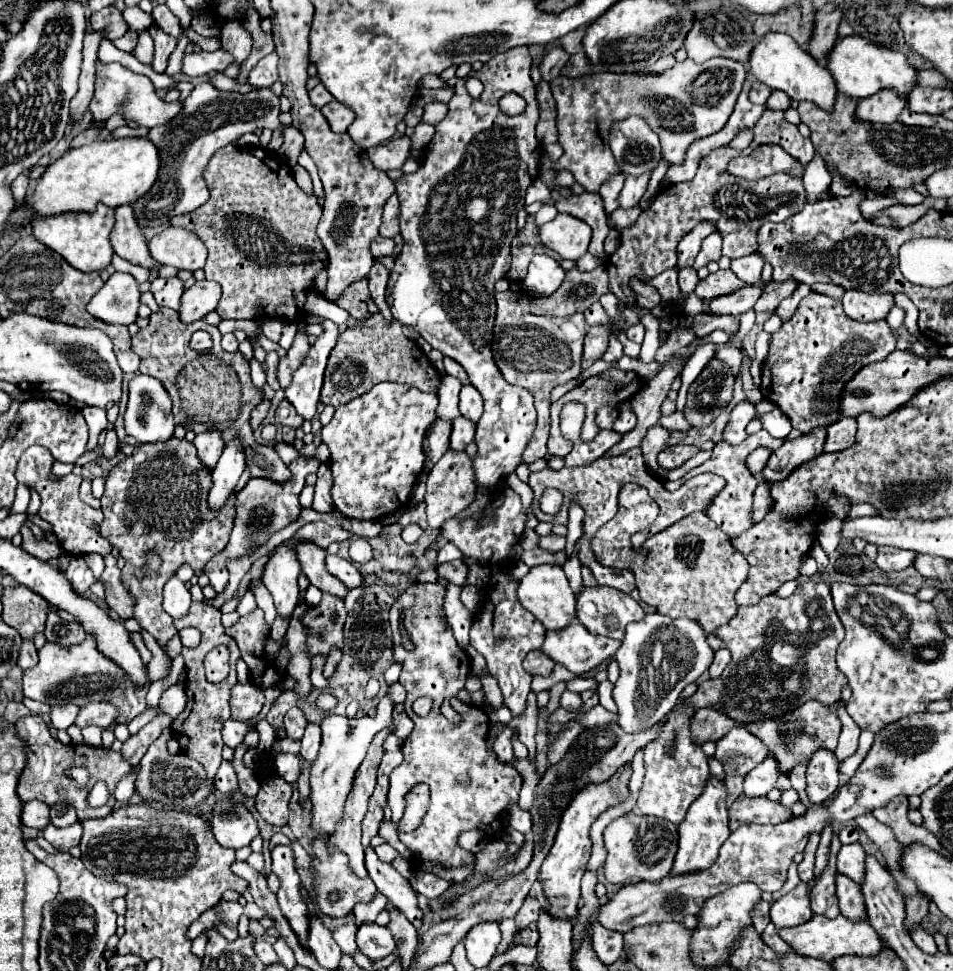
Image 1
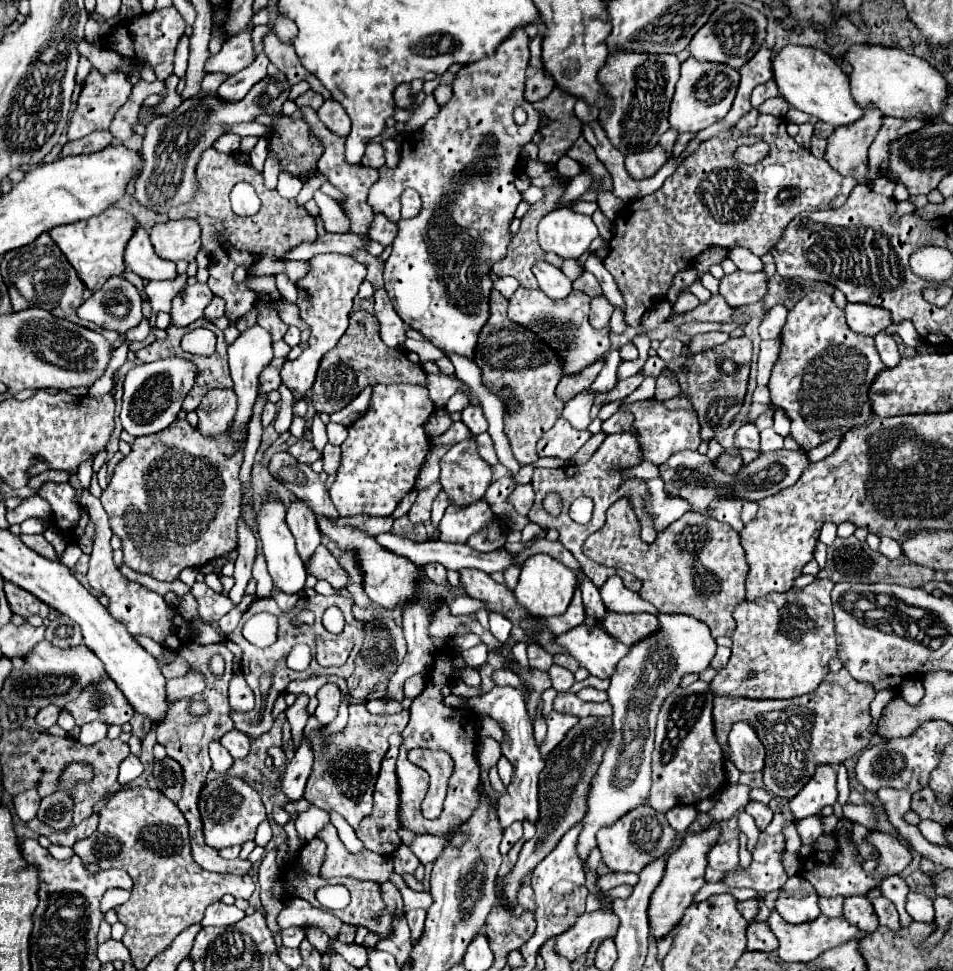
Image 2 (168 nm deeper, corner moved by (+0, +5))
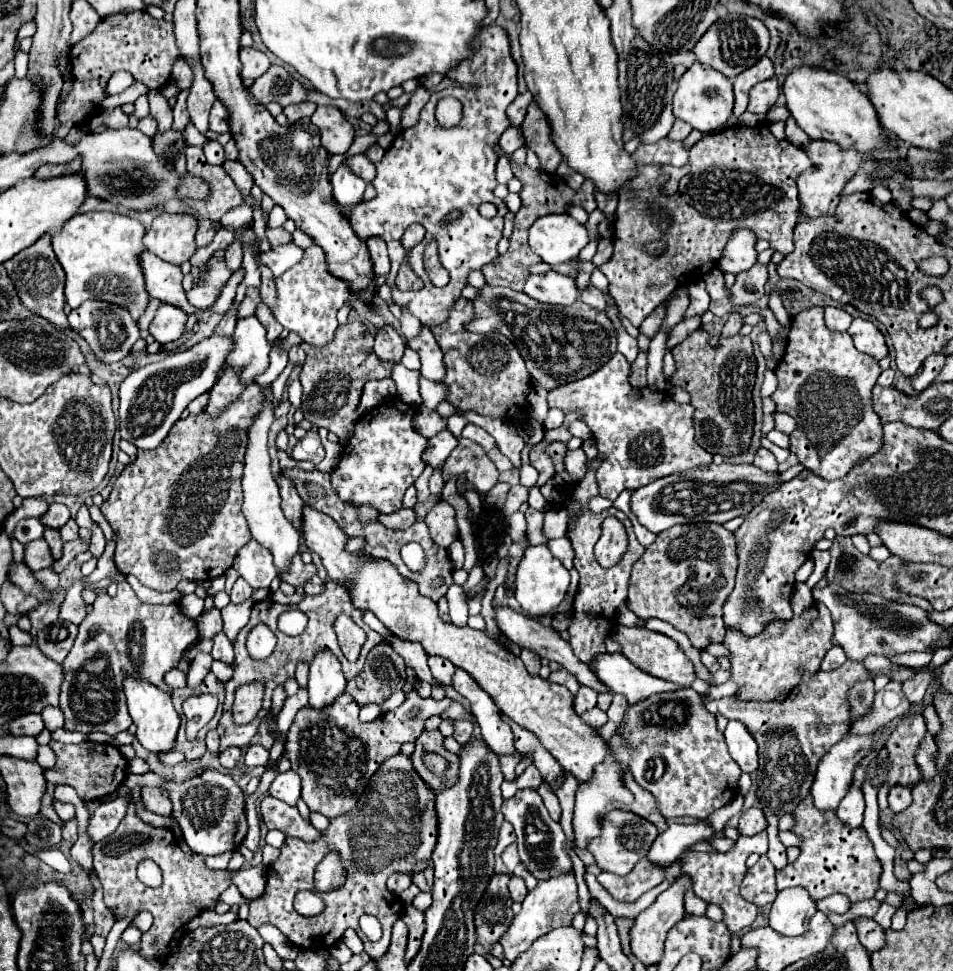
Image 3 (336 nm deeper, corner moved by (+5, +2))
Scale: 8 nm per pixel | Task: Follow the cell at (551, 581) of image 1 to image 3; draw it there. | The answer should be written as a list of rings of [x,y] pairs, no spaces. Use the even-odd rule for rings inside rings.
[[[530,545],[518,565],[518,571],[516,571],[514,597],[518,599],[518,603],[522,605],[524,611],[540,617],[540,615],[556,609],[562,603],[562,599],[566,597],[568,585],[570,585],[570,573],[560,563],[560,559],[556,559],[550,553],[548,545]]]

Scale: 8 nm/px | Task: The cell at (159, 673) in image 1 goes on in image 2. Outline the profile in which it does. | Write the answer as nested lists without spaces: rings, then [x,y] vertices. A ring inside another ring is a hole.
[[[179,658],[179,664],[163,664],[161,666],[161,672],[165,678],[181,678],[187,674],[187,670],[189,670],[189,664],[183,658]]]

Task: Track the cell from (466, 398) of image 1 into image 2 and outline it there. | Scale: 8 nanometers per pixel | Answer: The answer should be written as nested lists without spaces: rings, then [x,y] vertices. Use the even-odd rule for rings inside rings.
[[[467,404],[467,408],[463,410],[463,418],[465,426],[471,430],[471,434],[481,434],[487,430],[487,420],[483,416],[483,408],[475,406],[475,404]]]

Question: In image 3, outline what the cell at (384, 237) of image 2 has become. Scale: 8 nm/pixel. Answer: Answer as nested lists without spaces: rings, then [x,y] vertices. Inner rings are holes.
[[[368,239],[366,245],[368,245],[372,261],[374,261],[374,273],[388,275],[390,259],[388,259],[388,251],[386,251],[386,243],[382,239]]]

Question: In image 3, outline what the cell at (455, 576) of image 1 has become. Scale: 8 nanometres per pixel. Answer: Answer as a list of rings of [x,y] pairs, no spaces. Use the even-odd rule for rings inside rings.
[[[498,607],[498,609],[494,609],[494,611],[496,611],[496,621],[498,621],[500,631],[502,631],[508,639],[512,639],[516,645],[520,645],[520,647],[524,647],[524,649],[532,649],[534,653],[538,653],[540,657],[544,657],[544,659],[548,659],[548,661],[560,663],[560,665],[562,665],[566,671],[570,671],[582,685],[594,689],[596,693],[608,691],[608,687],[604,687],[604,683],[600,683],[600,679],[596,679],[594,671],[592,671],[586,663],[580,663],[580,659],[576,659],[576,655],[572,653],[570,643],[564,641],[564,639],[558,635],[558,631],[554,631],[552,627],[542,625],[542,623],[538,623],[538,621],[532,621],[532,619],[528,619],[528,617],[520,615],[520,613],[516,613],[516,611],[510,609],[510,607]]]

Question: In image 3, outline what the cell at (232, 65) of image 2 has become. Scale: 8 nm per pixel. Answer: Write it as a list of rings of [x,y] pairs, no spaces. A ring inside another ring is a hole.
[[[252,47],[240,49],[240,61],[244,65],[244,69],[242,69],[244,79],[248,79],[248,77],[258,79],[270,67],[270,59],[262,51],[256,51]]]

